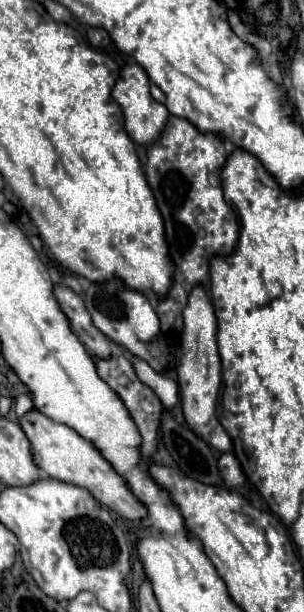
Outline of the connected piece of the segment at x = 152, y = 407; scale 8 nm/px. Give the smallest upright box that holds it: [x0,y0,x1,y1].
[95,352,161,458]

